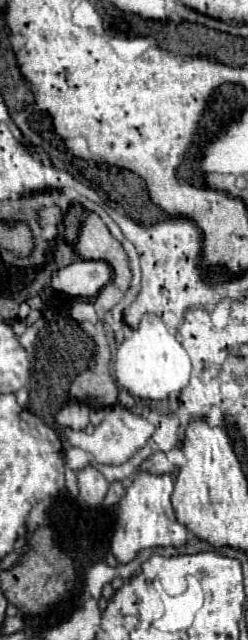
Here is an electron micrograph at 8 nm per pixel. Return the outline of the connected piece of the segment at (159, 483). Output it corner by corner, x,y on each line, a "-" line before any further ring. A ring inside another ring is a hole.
139,470
131,480
131,486
125,488
125,494
117,506
117,532
111,538
113,556
125,564
131,562
141,548
149,546
183,546
187,540
187,528
177,520
173,504
173,480
169,474
151,474

